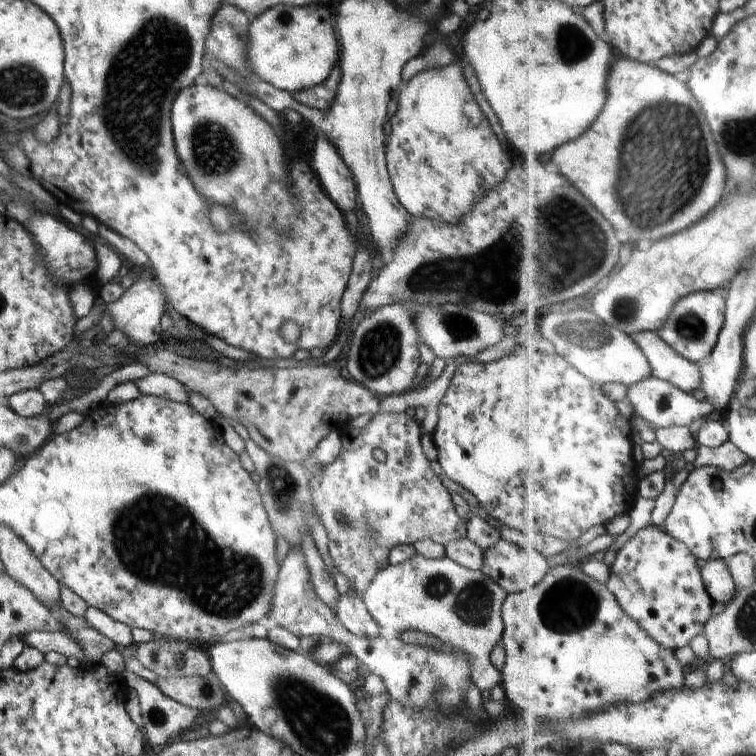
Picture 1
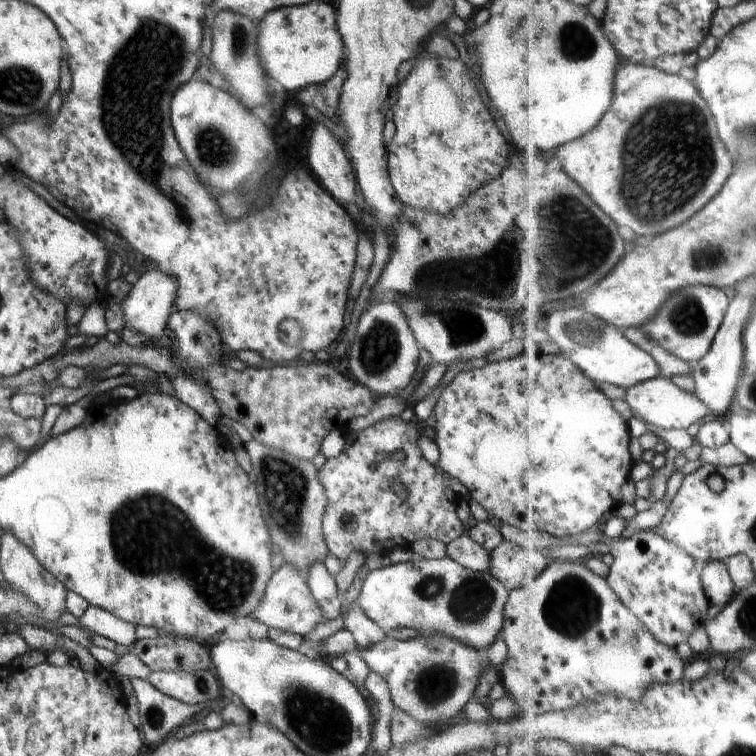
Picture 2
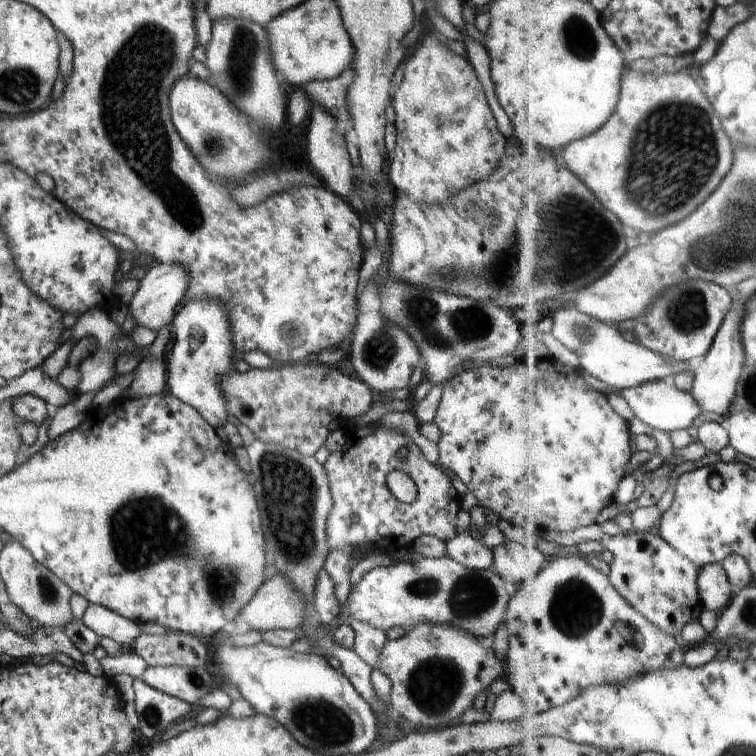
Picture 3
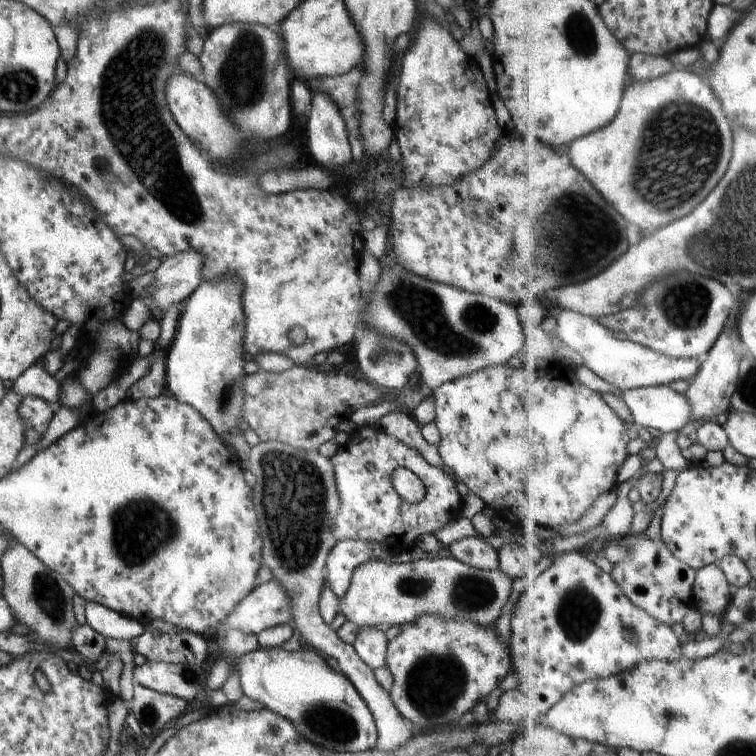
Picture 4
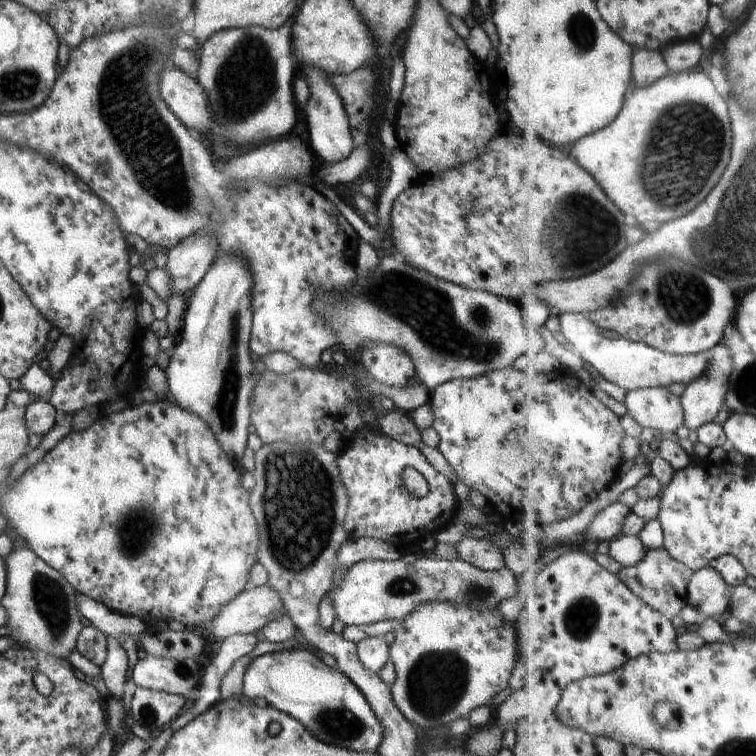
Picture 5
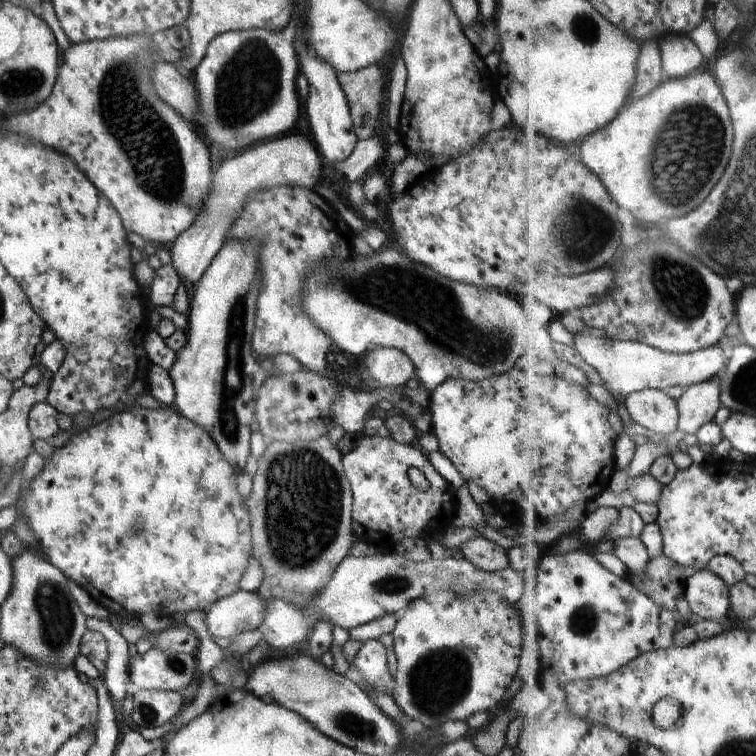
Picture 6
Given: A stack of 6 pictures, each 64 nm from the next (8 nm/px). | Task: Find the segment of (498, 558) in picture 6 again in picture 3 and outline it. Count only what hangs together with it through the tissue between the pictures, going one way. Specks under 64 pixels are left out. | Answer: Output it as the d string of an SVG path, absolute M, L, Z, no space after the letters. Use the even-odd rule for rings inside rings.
M469 533L456 535L445 542L447 557L473 570L489 570L494 565L492 548L488 548Z

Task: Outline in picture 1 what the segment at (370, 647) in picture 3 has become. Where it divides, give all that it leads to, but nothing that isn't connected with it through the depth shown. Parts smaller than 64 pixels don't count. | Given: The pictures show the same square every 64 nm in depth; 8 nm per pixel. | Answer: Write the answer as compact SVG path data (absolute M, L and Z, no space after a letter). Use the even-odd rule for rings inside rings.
M349 593L339 594L334 612L344 628L358 638L376 638L380 632L380 626L370 616L361 598Z

